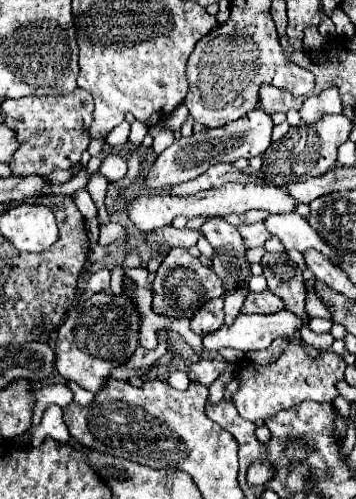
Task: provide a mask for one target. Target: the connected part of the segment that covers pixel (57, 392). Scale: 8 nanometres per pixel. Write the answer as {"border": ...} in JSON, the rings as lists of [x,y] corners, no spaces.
{"border":[[[54,383],[54,385],[48,385],[48,387],[32,389],[32,395],[34,395],[32,425],[38,425],[42,421],[42,415],[50,405],[58,405],[60,409],[64,409],[72,403],[72,397],[74,397],[70,387],[64,385],[64,383]]]}

